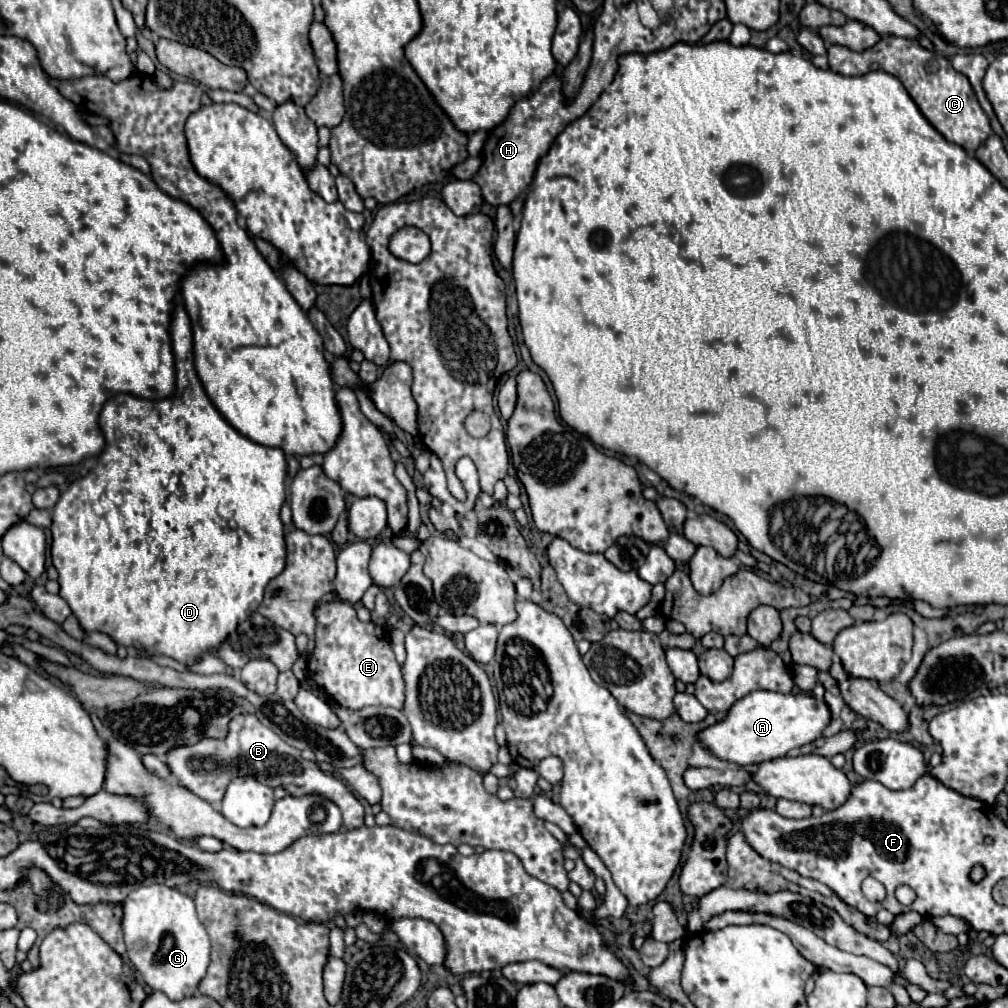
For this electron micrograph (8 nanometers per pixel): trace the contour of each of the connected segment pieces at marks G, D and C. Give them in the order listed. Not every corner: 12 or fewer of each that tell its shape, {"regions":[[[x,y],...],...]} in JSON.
{"regions":[[[132,890],[128,958],[174,1002],[196,994],[210,938],[188,894]],[[172,320],[52,510],[84,632],[182,664],[284,570],[286,460]],[[916,40],[828,48],[832,72],[896,76],[928,122],[970,156],[992,134],[968,78]]]}

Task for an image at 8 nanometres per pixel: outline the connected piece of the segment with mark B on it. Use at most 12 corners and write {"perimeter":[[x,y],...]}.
{"perimeter":[[238,714],[226,738],[176,746],[164,762],[180,786],[220,802],[250,776],[290,796],[318,794],[364,826],[342,780]]}

